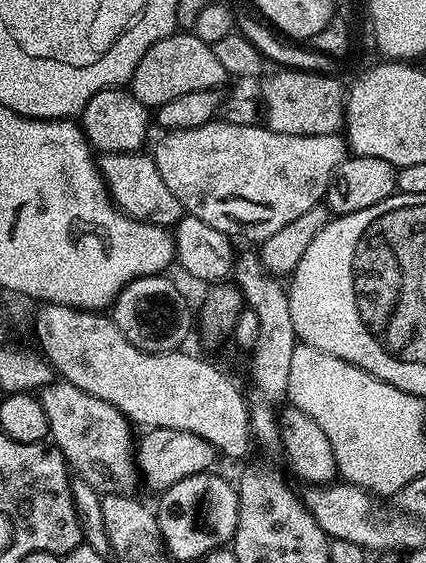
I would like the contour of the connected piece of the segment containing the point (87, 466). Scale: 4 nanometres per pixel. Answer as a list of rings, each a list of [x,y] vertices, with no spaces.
[[[64,381],[48,383],[41,388],[39,398],[43,411],[47,413],[52,442],[63,453],[72,474],[87,481],[87,485],[101,492],[102,496],[130,494],[134,490],[132,487],[133,475],[135,477],[135,436],[129,432],[129,418],[119,409],[115,409],[115,405],[107,405],[107,401],[99,401],[99,397],[91,397],[91,393],[83,393],[83,389]]]

